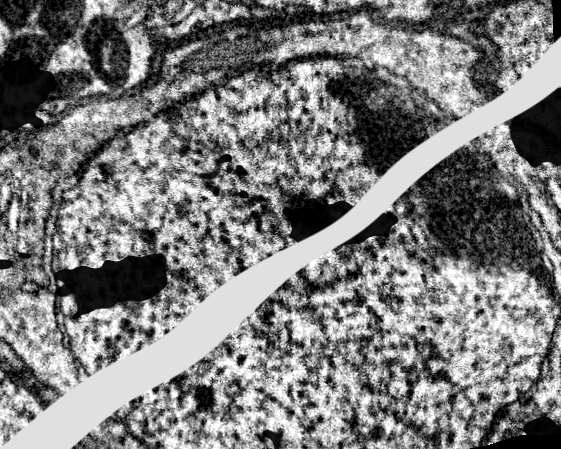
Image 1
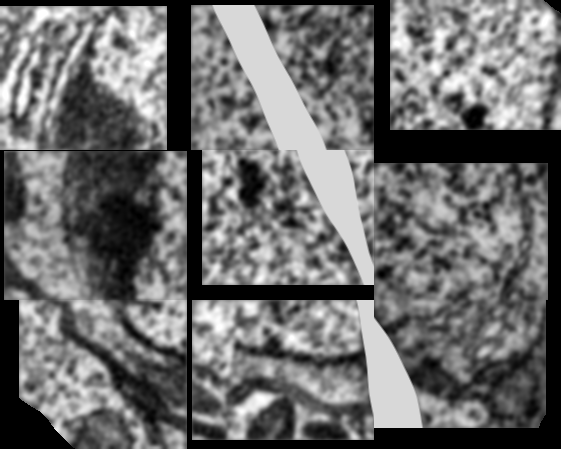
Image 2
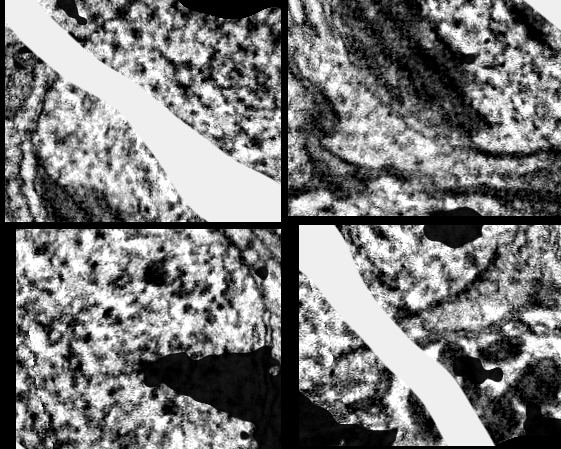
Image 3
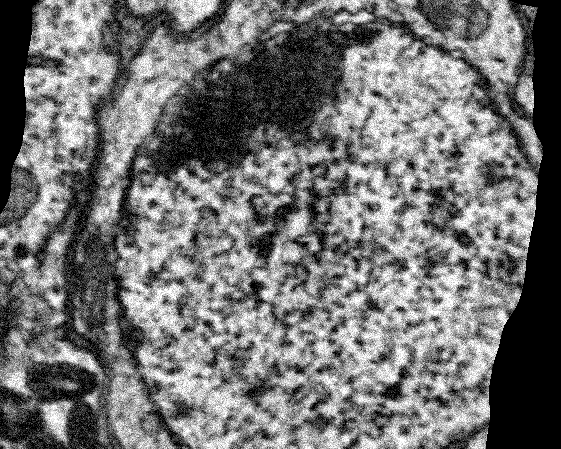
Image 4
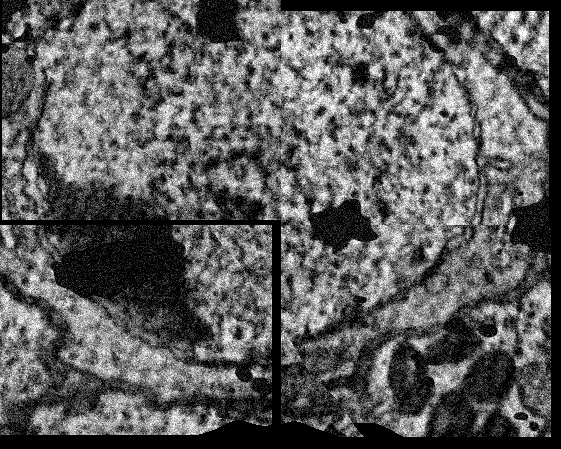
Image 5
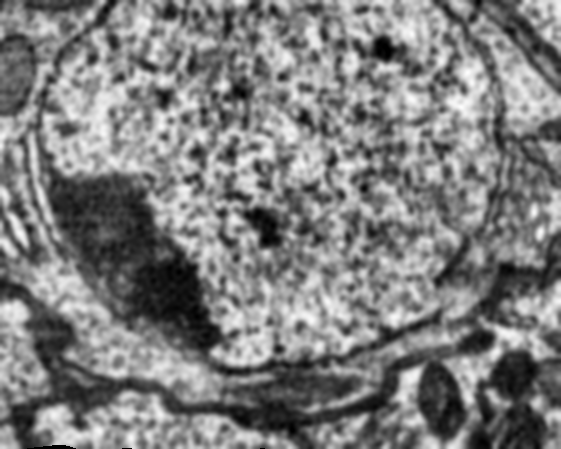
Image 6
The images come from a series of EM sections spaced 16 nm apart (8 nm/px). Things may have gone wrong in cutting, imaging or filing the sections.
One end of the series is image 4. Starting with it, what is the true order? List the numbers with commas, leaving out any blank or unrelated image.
4, 5, 1, 3, 2, 6

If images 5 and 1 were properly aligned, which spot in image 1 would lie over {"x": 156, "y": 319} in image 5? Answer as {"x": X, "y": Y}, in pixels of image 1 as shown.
{"x": 383, "y": 97}

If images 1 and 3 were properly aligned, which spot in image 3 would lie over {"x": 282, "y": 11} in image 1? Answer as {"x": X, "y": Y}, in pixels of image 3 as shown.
{"x": 526, "y": 204}

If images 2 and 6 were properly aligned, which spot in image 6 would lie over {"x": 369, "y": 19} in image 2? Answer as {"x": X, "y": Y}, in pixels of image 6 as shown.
{"x": 244, "y": 30}

